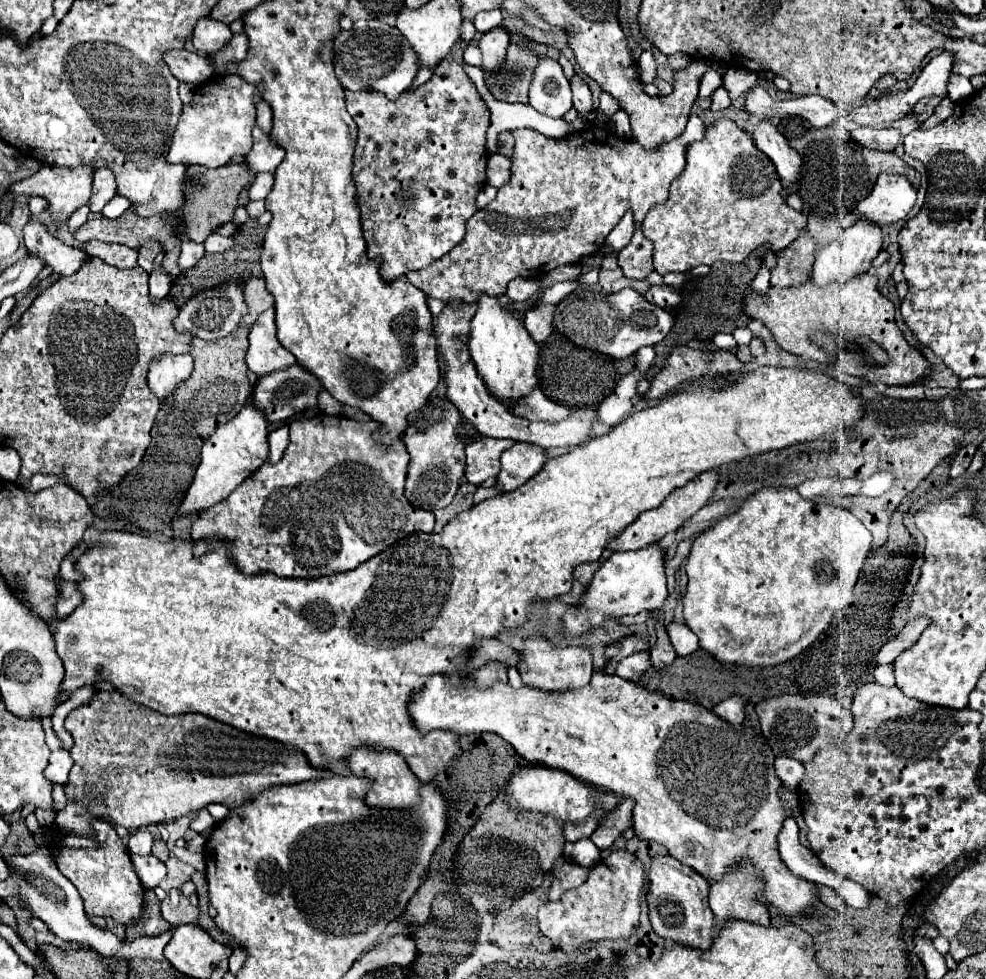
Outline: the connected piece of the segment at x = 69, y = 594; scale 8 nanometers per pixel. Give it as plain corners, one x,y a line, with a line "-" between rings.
63,583
55,609
57,609
59,617
69,617
81,605
81,601
83,601
81,591
69,591
69,583

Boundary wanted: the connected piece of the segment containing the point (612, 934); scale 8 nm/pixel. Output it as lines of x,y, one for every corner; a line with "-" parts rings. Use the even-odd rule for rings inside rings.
627,849
611,851
607,859
591,867
583,885
569,889
559,901
547,901
539,907
539,931
563,953
573,953
579,947
603,939
629,939
639,927
641,889
645,885
643,863

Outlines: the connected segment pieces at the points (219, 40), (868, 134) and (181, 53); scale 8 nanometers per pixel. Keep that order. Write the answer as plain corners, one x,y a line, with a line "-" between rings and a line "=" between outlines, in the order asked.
203,17
201,21
197,21
195,33
193,33
193,45
195,45
197,53
213,55
229,43
231,35
233,33
229,31
229,27
225,23
=
857,127
851,131
851,139
861,143
867,149
875,151
893,151
899,141
899,129
873,129
873,127
=
173,49
163,55
163,61
171,69
173,77
181,83
189,85
203,85
207,79
211,79
211,69
209,69
209,59
201,57
197,53
191,53
187,49

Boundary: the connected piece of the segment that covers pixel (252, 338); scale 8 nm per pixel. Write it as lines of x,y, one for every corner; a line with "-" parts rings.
275,309
263,311
255,327
249,331
249,351
247,351
247,367
253,371
257,377
269,375
277,369
287,369
293,367
297,361
293,353
289,353
279,341
277,341
277,327
275,327

